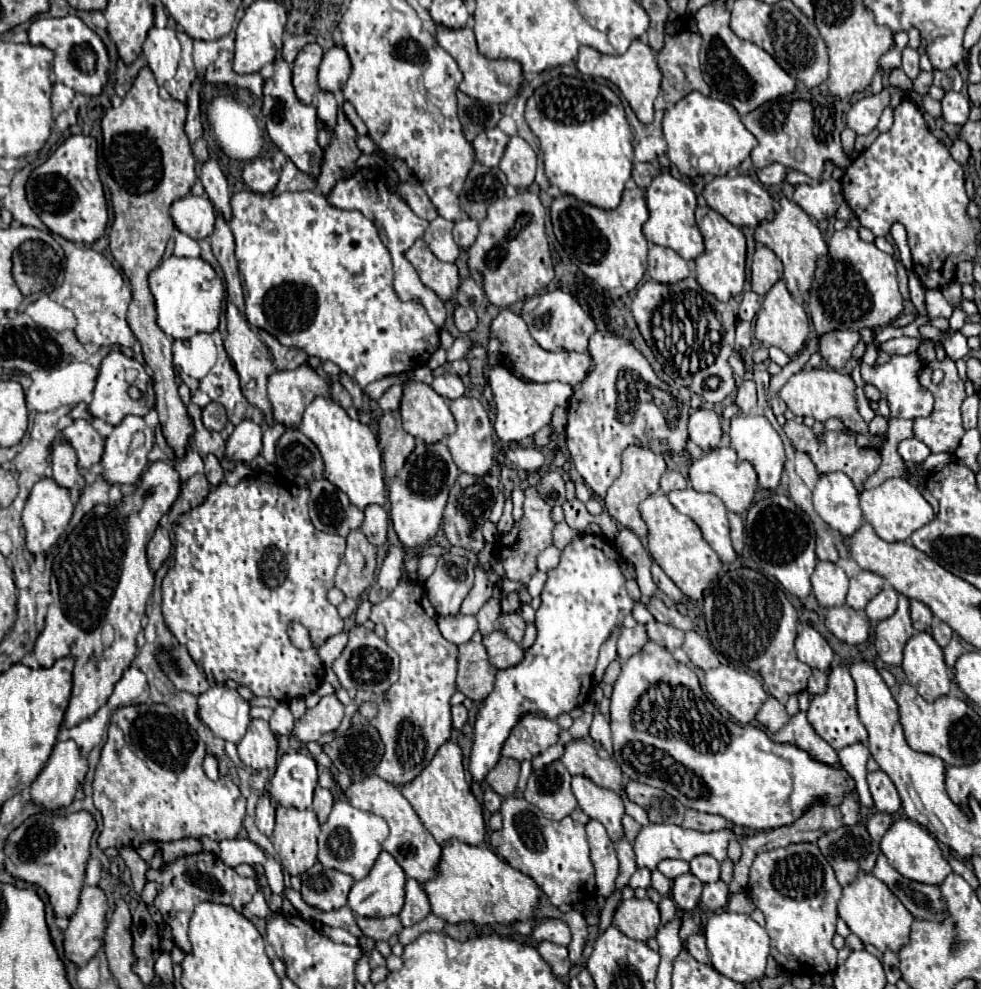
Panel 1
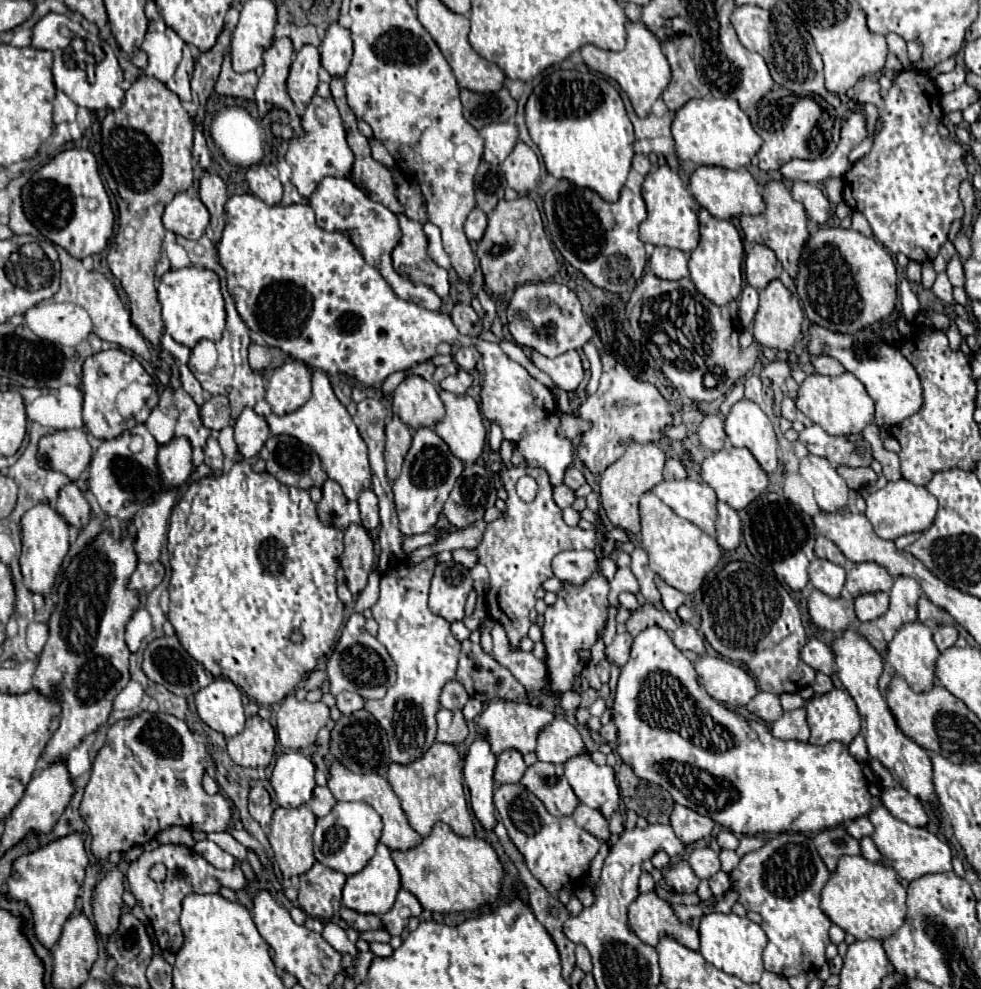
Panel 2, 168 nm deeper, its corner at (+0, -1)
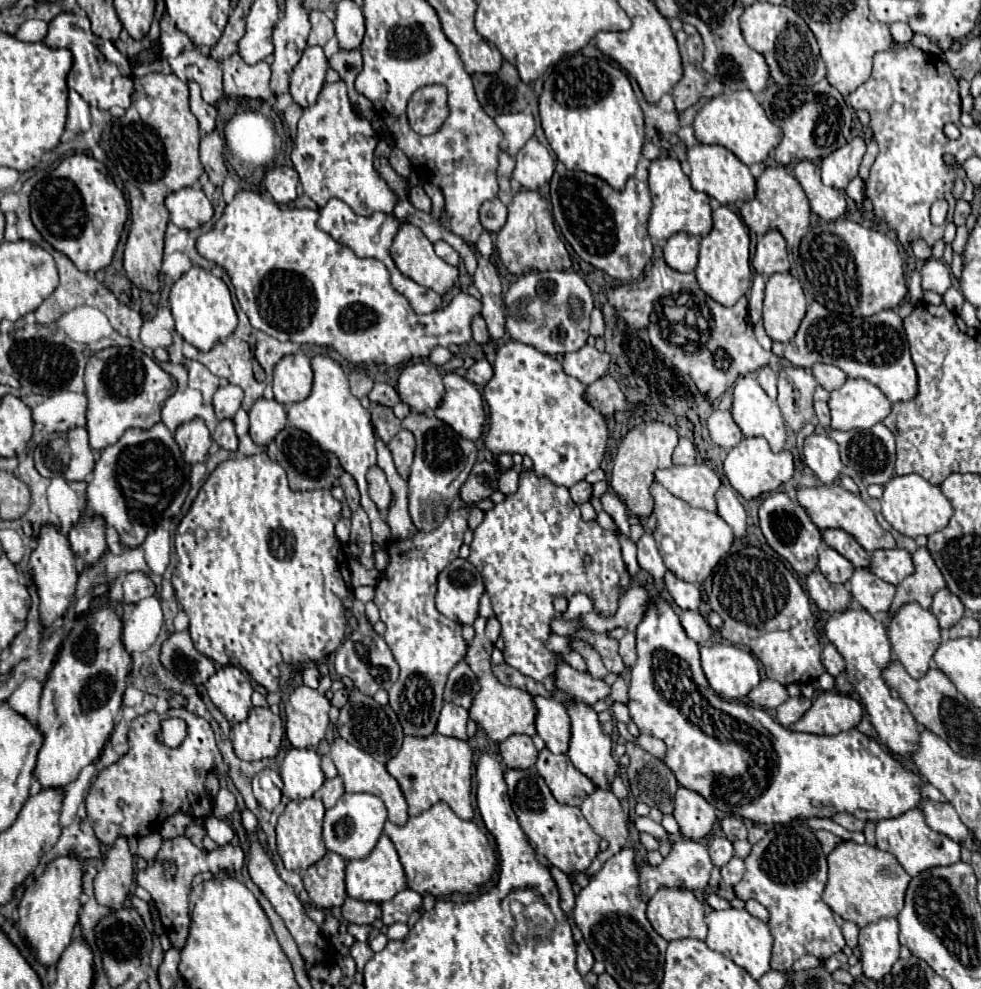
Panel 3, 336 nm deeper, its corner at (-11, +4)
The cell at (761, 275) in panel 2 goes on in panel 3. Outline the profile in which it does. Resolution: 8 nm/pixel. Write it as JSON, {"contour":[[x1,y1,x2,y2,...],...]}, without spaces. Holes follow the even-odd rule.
{"contour":[[772,229,766,235,758,237,752,265,760,275,766,275,766,277,770,277,778,271,788,271,790,269,786,241,784,241,780,231]]}

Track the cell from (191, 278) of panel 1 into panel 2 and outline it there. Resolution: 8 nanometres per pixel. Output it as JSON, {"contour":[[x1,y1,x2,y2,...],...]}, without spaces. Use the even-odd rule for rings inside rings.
{"contour":[[195,266,169,270,161,276,161,286,157,288,157,292,159,302,163,306,165,332,169,332,175,342,193,348,203,338,209,338,213,342,221,338,225,326,225,304,221,296,219,278,213,270]]}

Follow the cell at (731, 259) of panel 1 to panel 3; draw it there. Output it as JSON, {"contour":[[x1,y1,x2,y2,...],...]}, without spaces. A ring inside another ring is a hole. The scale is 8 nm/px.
{"contour":[[718,207,712,213,712,231,700,241,700,259,696,267,698,287,716,303,732,307,750,289,750,237,746,225,728,207]]}

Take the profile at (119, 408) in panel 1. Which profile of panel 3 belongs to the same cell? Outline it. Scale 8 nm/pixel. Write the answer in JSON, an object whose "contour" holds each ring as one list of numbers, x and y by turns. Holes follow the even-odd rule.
{"contour":[[108,347,98,353,94,353,86,365,86,375,84,375,84,395,88,399,88,409,86,409,86,429,90,433,90,449,92,451,102,451,104,447,116,443,126,429,150,429,158,417,154,417,154,405,156,405,156,395,160,391,166,391,172,387,172,377,148,355,142,351,136,351,132,347]]}

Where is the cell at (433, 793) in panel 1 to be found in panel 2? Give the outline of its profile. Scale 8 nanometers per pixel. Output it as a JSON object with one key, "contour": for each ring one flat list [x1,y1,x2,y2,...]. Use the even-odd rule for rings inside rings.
{"contour":[[435,742,435,746,431,746,431,750,427,750,427,754,423,754,423,758,419,758,419,762,413,762,411,766,391,764,387,780,401,800,411,826,421,836,429,836,437,822,445,822,459,836,475,836,473,816,463,792,463,764,455,746]]}

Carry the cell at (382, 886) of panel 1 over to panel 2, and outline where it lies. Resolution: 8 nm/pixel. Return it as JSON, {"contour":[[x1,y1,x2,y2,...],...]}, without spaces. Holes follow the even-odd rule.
{"contour":[[379,844,371,862,361,872,347,878,345,888,343,888,343,906,351,908,355,912,361,912,361,914,383,916,391,910,399,888,401,888,401,876,399,876,399,870,391,858,391,850,385,844]]}

